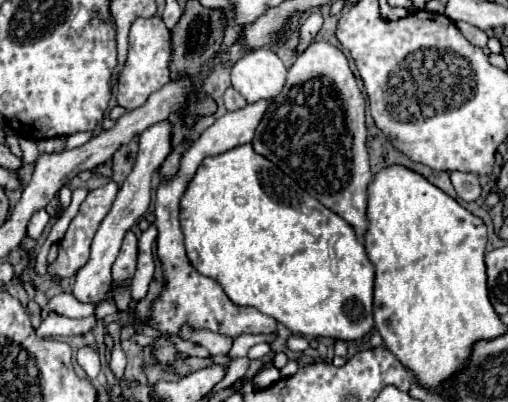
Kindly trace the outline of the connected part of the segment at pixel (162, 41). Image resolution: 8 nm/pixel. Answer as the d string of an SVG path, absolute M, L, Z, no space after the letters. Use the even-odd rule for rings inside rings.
M136 18L130 28L130 48L128 48L128 60L126 66L118 78L118 94L116 104L126 108L126 112L132 112L132 108L140 108L144 100L152 92L158 92L164 84L170 82L168 64L172 60L172 48L170 48L170 30L164 26L162 18Z

